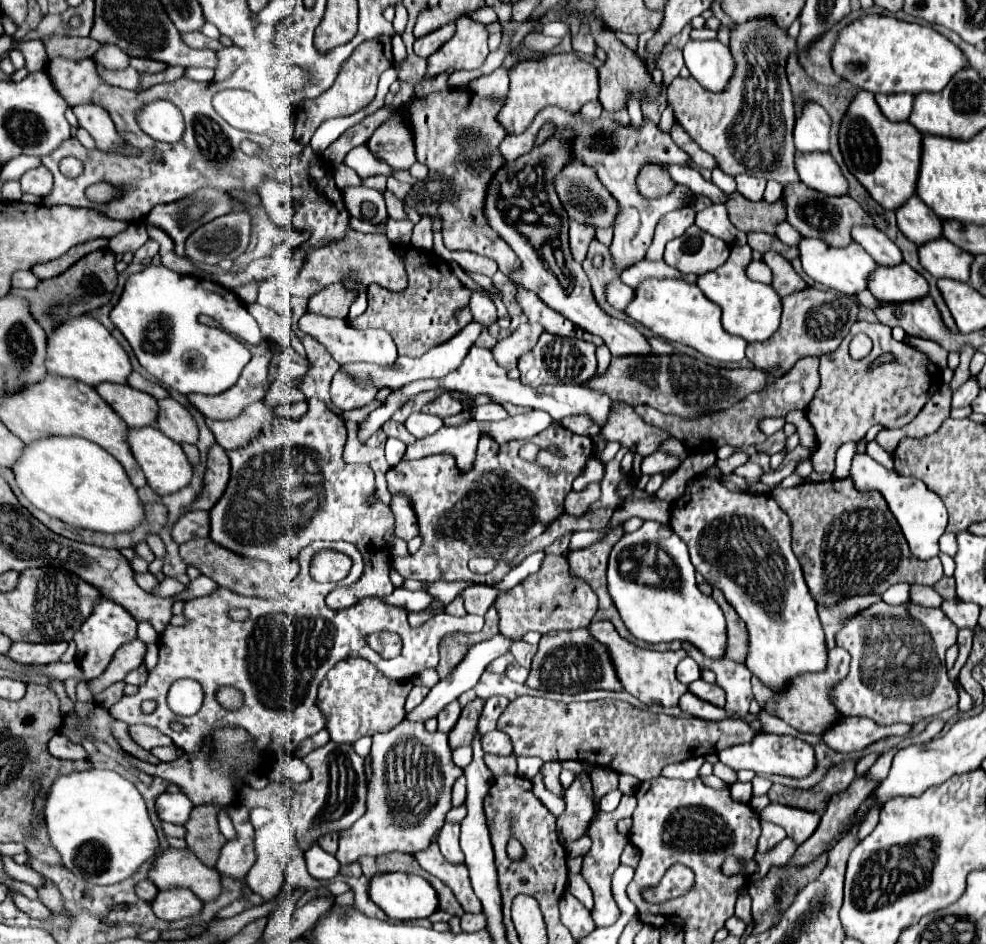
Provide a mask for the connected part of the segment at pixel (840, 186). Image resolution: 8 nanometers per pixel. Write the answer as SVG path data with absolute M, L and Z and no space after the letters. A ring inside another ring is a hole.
M797 152L797 172L801 182L805 182L809 188L829 194L829 196L847 196L849 184L843 176L841 168L833 160L831 154L823 152Z

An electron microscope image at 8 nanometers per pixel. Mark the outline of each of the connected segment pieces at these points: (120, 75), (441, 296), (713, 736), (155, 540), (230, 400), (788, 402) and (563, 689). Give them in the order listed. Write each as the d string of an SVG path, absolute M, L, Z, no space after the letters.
M97 66L97 73L104 82L121 86L123 89L137 90L141 86L141 76L133 68L123 72L113 72L113 70L101 70L101 66Z
M397 246L397 252L405 258L409 286L403 292L393 294L377 284L371 284L367 288L369 306L357 320L353 320L353 328L385 328L395 340L399 354L417 358L429 348L447 342L473 320L467 308L471 292L459 282L449 264L435 252L427 250L425 254L411 246Z
M519 696L509 702L497 728L511 738L515 756L539 756L559 762L583 760L613 768L619 774L633 774L639 780L659 776L665 764L717 754L729 746L745 744L755 736L745 722L737 720L705 722L697 718L675 718L639 710L621 700L563 704L537 696Z
M147 536L147 544L149 544L151 552L155 554L155 558L165 558L165 544L159 536Z
M261 342L257 346L249 344L249 352L251 352L251 360L243 368L239 382L231 390L225 390L223 394L217 394L217 396L201 396L201 394L189 394L187 396L189 402L205 414L205 418L213 418L213 420L237 418L237 414L241 414L241 410L245 410L245 406L249 406L251 402L261 402L265 398L265 394L269 392L267 372L269 372L269 362L271 362L271 356L273 356L271 346L269 346L269 342Z
M803 358L803 360L795 362L795 366L789 372L785 372L781 378L777 378L769 388L749 394L745 400L741 400L739 404L735 404L729 410L715 412L715 414L695 418L695 420L663 414L649 406L637 406L637 414L645 422L659 426L659 428L667 430L671 436L683 440L683 444L689 452L693 452L693 450L695 452L713 452L713 450L721 448L723 444L733 446L733 448L757 446L767 440L767 436L759 428L759 422L769 416L787 416L791 410L807 410L817 386L819 386L819 358Z
M589 628L571 630L571 632L549 632L541 638L539 650L533 656L531 672L525 682L529 688L551 690L561 694L577 694L583 690L615 690L623 692L617 670L613 670L613 660L609 660L609 650L601 646L591 634Z

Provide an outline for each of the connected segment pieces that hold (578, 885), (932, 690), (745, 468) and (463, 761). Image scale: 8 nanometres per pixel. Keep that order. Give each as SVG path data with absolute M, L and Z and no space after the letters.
M569 876L569 892L571 892L581 904L585 904L587 910L593 908L591 888L587 886L587 882L585 882L581 876Z
M883 600L867 608L849 620L841 632L837 632L837 646L851 654L849 676L831 692L835 706L845 716L865 716L881 726L907 722L917 724L925 718L933 718L947 708L957 706L959 694L947 676L945 652L957 642L957 626L945 616L941 608L921 608L913 602L907 606L889 606Z
M747 462L747 464L739 466L739 468L735 468L733 474L745 476L747 482L749 482L751 486L755 486L755 484L757 484L757 478L763 474L763 470L761 470L761 466L757 466L757 464L753 464L753 462Z
M459 746L459 750L453 750L453 762L455 762L459 768L465 768L465 766L471 762L471 758L473 758L471 752L473 752L471 746Z

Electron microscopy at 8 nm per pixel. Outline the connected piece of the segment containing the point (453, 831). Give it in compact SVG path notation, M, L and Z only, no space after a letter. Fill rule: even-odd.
M445 824L441 830L439 830L439 836L437 836L437 844L439 844L439 850L441 854L449 860L449 862L465 862L463 858L463 852L459 848L459 824Z

